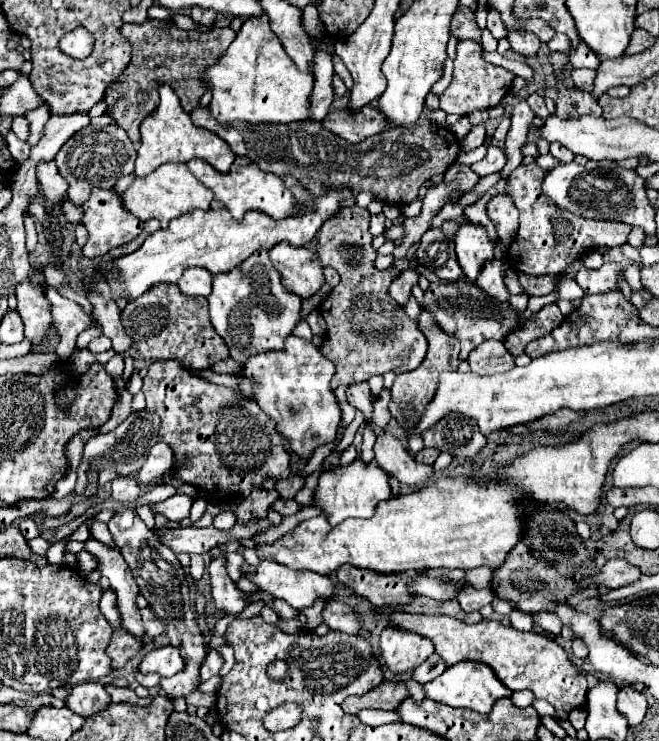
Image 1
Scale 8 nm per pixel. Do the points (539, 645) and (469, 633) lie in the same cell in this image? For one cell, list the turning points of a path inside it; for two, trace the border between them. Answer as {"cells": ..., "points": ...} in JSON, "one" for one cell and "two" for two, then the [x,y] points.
{"cells":"one","points":[[491,636]]}

